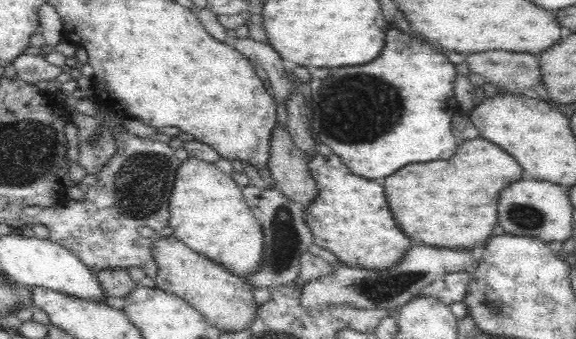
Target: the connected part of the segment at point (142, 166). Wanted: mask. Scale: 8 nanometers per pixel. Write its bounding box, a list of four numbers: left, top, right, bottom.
[23,104,181,279]

